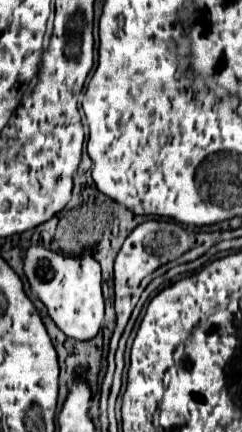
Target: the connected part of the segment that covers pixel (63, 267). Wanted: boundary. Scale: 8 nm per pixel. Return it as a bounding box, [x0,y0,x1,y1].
[25,246,103,340]

